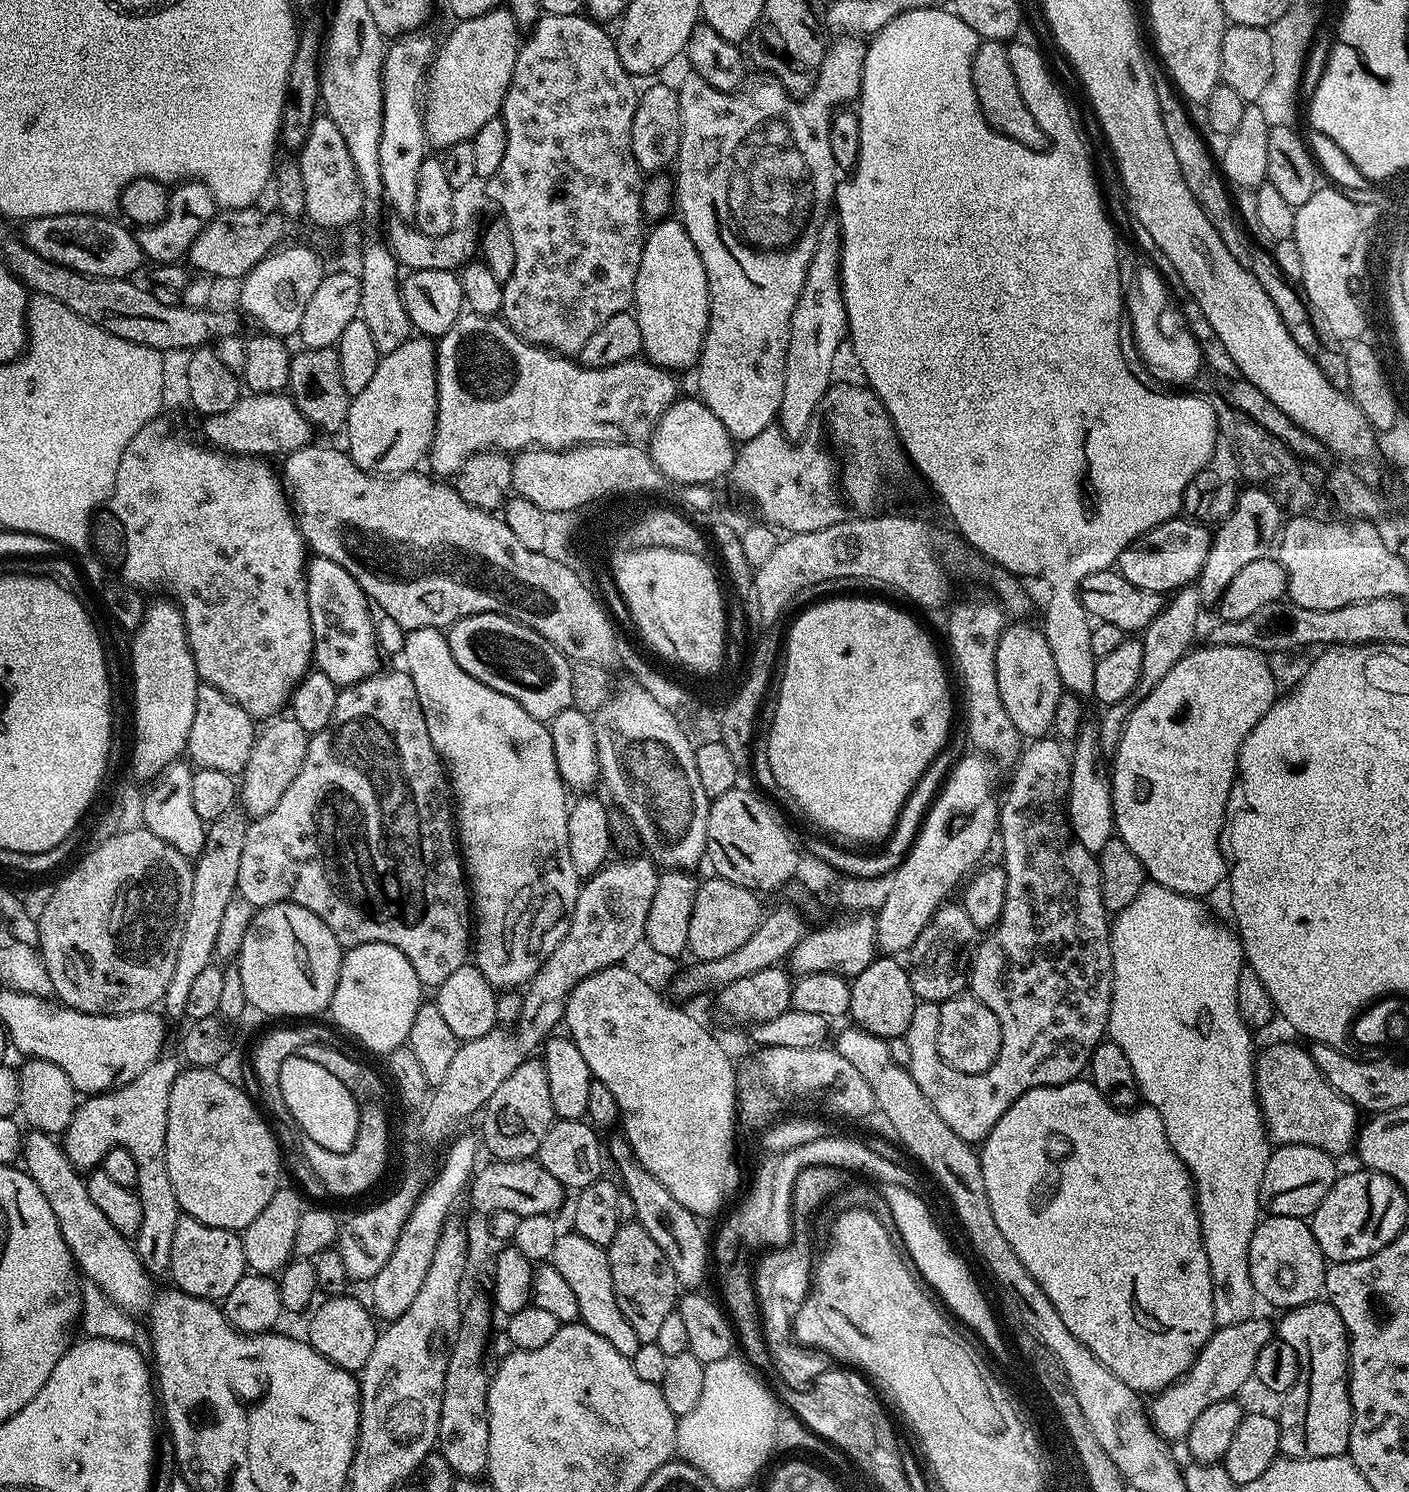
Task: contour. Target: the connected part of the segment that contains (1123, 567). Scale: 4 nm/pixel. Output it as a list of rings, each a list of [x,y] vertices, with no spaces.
[[[1177,518],[1167,520],[1157,528],[1152,528],[1139,536],[1126,550],[1122,550],[1118,561],[1118,571],[1126,578],[1126,582],[1134,582],[1142,590],[1154,590],[1161,594],[1171,594],[1177,588],[1191,585],[1199,576],[1206,562],[1206,554],[1210,554],[1212,532],[1203,523],[1191,522]]]

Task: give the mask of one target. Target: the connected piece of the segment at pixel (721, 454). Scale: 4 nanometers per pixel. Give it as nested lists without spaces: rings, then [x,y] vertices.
[[[699,398],[676,399],[652,429],[646,448],[652,453],[652,460],[663,474],[665,481],[672,483],[673,480],[676,486],[711,485],[716,482],[712,480],[718,479],[719,476],[727,477],[732,471],[732,464],[738,451],[726,426],[722,426],[722,422],[714,418],[712,411]]]

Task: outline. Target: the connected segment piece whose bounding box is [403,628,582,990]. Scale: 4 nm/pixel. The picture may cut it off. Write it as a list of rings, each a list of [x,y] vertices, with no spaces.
[[[414,628],[405,636],[403,667],[414,682],[414,690],[418,690],[430,742],[440,755],[454,797],[454,831],[474,897],[474,963],[493,988],[520,990],[554,954],[554,946],[566,938],[582,883],[570,859],[570,799],[556,765],[549,725],[526,714],[514,698],[506,698],[506,694],[490,690],[478,678],[470,678],[454,662],[448,637],[441,629]]]

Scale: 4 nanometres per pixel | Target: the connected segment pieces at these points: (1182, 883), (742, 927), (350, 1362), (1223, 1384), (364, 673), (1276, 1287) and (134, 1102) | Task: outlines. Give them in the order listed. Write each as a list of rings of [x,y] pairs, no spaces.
[[[1209,643],[1208,648],[1200,647],[1196,646],[1189,650],[1178,662],[1178,666],[1174,666],[1174,670],[1170,670],[1170,674],[1166,674],[1166,678],[1162,678],[1162,682],[1158,682],[1158,686],[1154,686],[1154,690],[1150,690],[1150,694],[1146,694],[1142,702],[1138,702],[1138,706],[1126,722],[1122,738],[1111,757],[1113,760],[1110,781],[1115,835],[1122,842],[1126,842],[1130,850],[1134,850],[1138,862],[1142,862],[1147,879],[1183,896],[1204,898],[1207,892],[1214,891],[1226,880],[1226,857],[1220,847],[1220,833],[1224,831],[1228,816],[1228,799],[1232,793],[1232,786],[1236,783],[1236,763],[1240,757],[1240,747],[1242,742],[1246,742],[1250,730],[1258,726],[1258,722],[1268,713],[1270,706],[1276,703],[1278,691],[1276,692],[1276,680],[1272,677],[1272,668],[1268,665],[1269,657],[1265,653],[1246,646],[1222,646]]]
[[[713,875],[699,885],[694,898],[694,914],[690,914],[690,930],[688,931],[689,953],[696,955],[697,961],[722,958],[731,954],[749,941],[754,930],[758,930],[762,919],[760,912],[761,897],[746,886],[738,886],[734,882]]]
[[[348,1295],[328,1296],[315,1305],[316,1313],[308,1324],[306,1339],[314,1350],[318,1350],[318,1354],[334,1362],[334,1366],[356,1374],[366,1366],[366,1358],[370,1358],[370,1350],[374,1350],[378,1327],[376,1328],[377,1321],[369,1305],[363,1304],[355,1295]]]
[[[1260,1314],[1253,1315],[1249,1320],[1241,1320],[1237,1324],[1217,1327],[1187,1372],[1151,1397],[1152,1404],[1150,1400],[1146,1411],[1152,1427],[1165,1441],[1183,1441],[1188,1435],[1190,1426],[1194,1426],[1194,1418],[1198,1418],[1198,1414],[1202,1414],[1206,1406],[1214,1406],[1214,1402],[1233,1399],[1237,1395],[1236,1391],[1247,1380],[1253,1379],[1258,1353],[1262,1346],[1266,1346],[1266,1342],[1272,1339],[1274,1339],[1273,1321],[1271,1324],[1270,1321],[1263,1320]]]
[[[313,555],[311,559],[306,575],[306,598],[310,606],[315,667],[337,686],[357,684],[375,676],[382,668],[380,648],[376,645],[373,609],[362,586],[358,586],[356,579],[338,566],[338,562],[330,562],[330,558],[318,555]]]
[[[1265,1215],[1250,1238],[1248,1265],[1250,1282],[1263,1303],[1265,1300],[1279,1310],[1287,1310],[1321,1299],[1326,1261],[1307,1219]]]
[[[161,1054],[157,1056],[134,1082],[126,1082],[126,1086],[115,1088],[109,1092],[98,1092],[87,1097],[88,1100],[77,1107],[76,1113],[67,1130],[62,1133],[62,1147],[70,1162],[77,1170],[92,1170],[103,1161],[104,1155],[112,1148],[125,1148],[134,1154],[134,1162],[138,1162],[138,1195],[144,1211],[144,1228],[148,1232],[148,1256],[144,1260],[144,1269],[153,1277],[165,1275],[170,1266],[170,1242],[174,1242],[174,1226],[182,1215],[178,1198],[174,1198],[174,1186],[170,1186],[170,1170],[166,1170],[166,1114],[170,1106],[170,1090],[177,1076],[182,1071],[179,1059]]]

